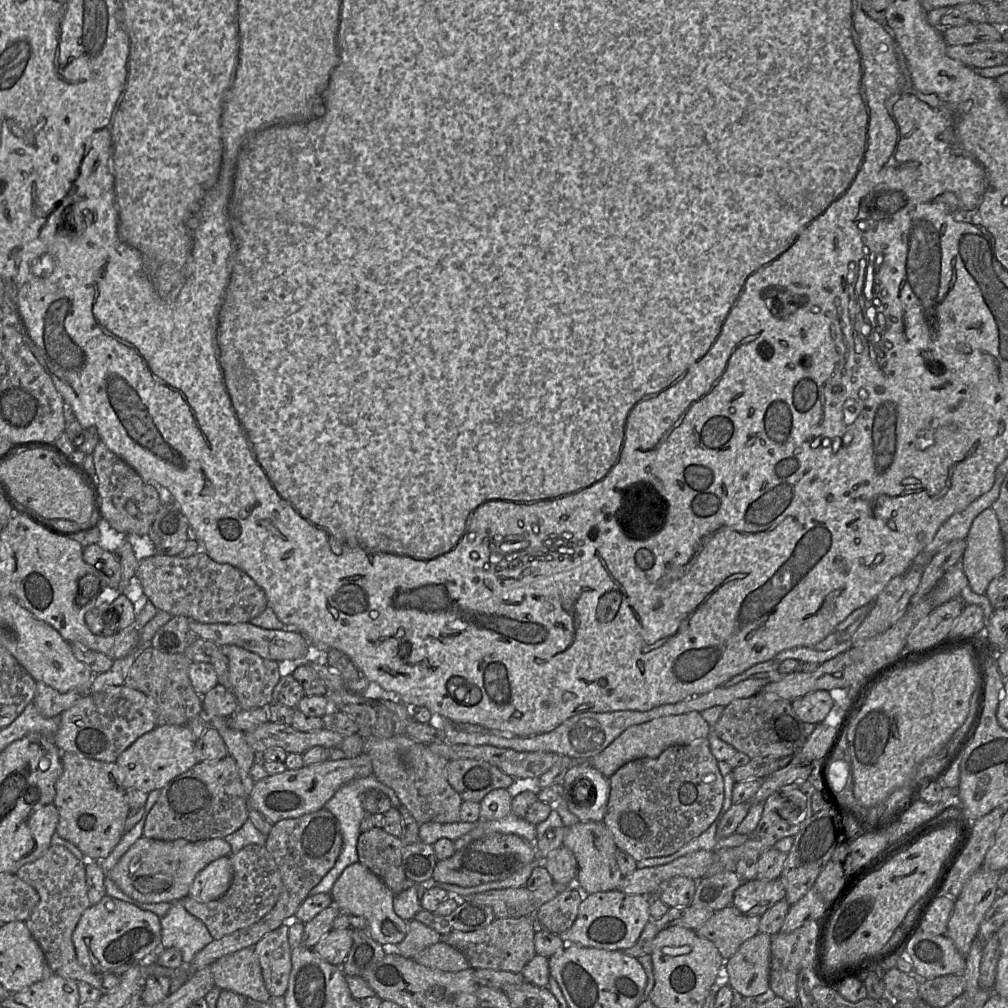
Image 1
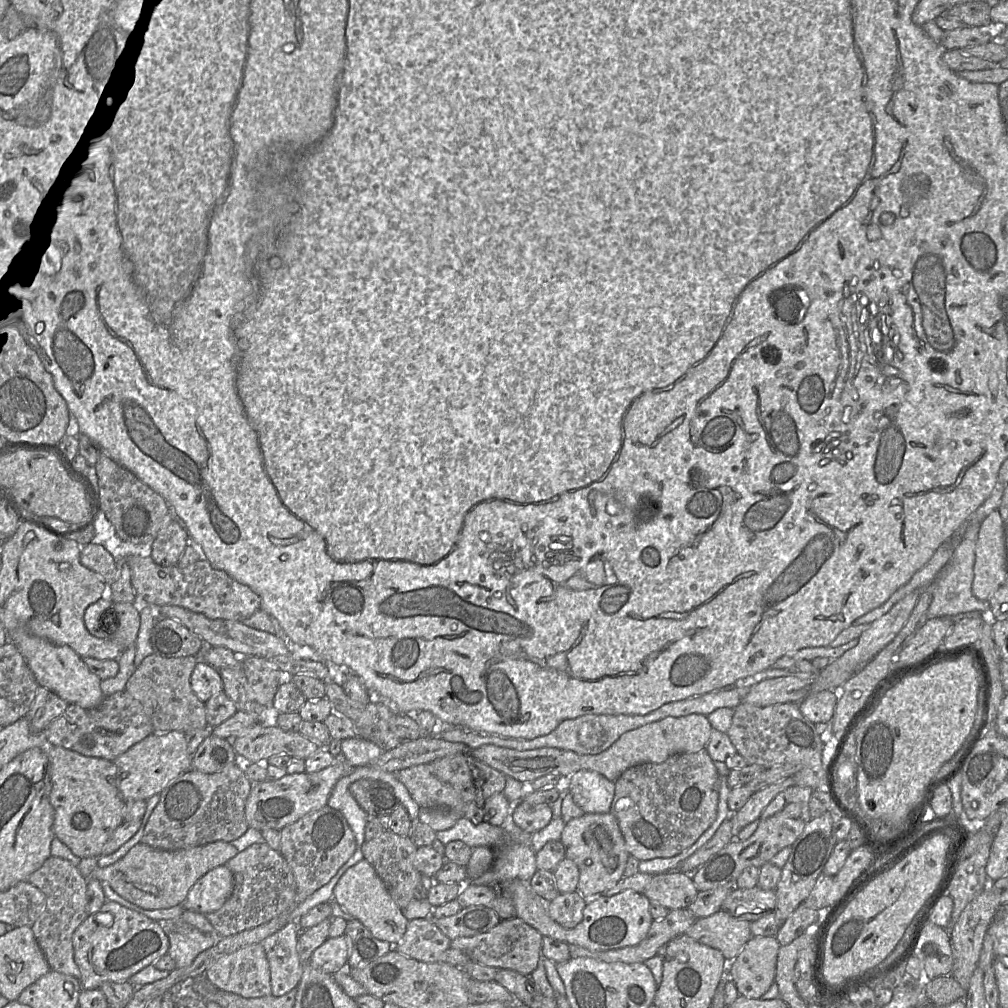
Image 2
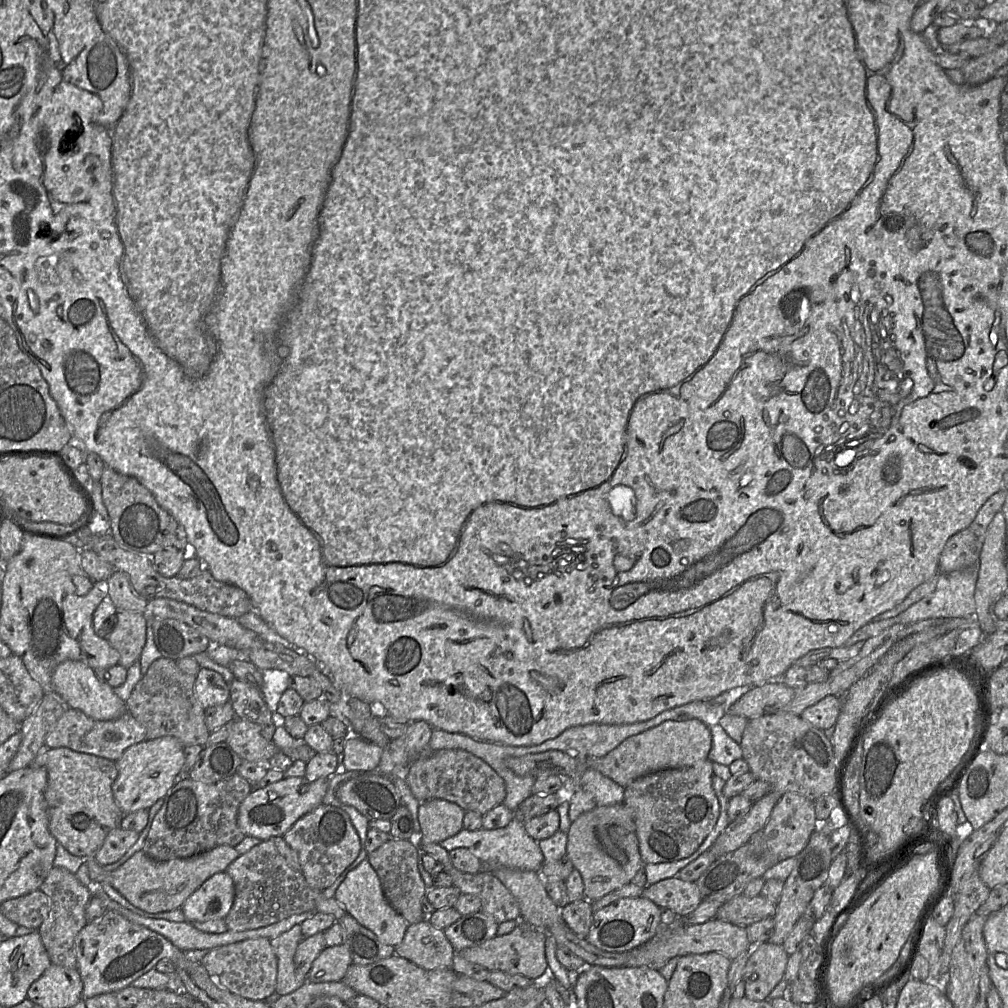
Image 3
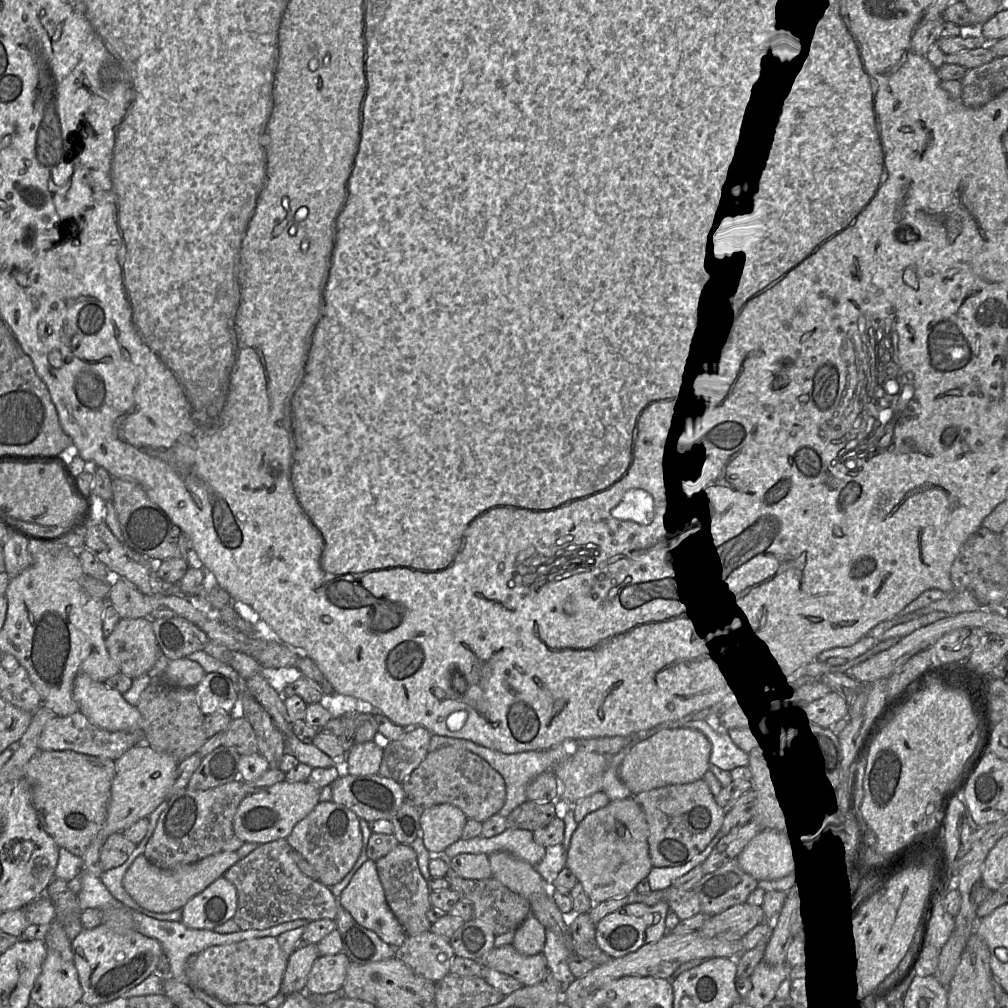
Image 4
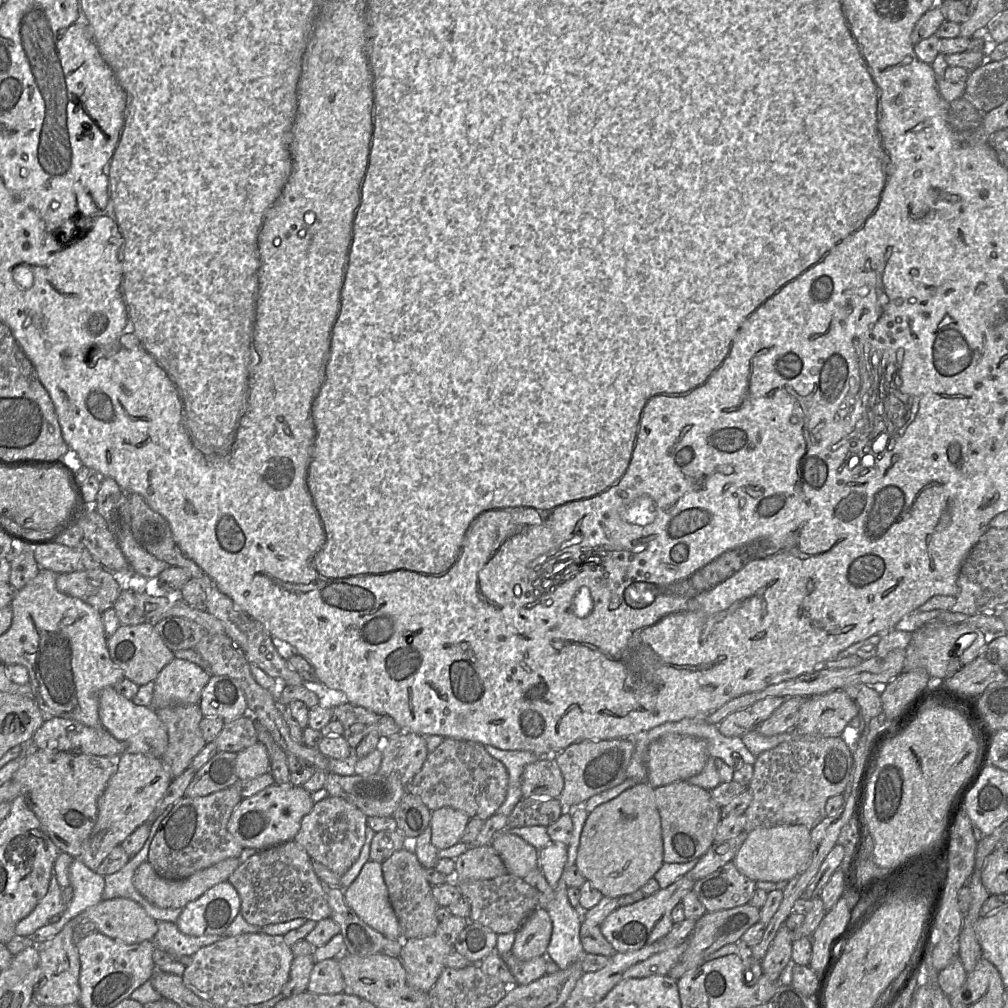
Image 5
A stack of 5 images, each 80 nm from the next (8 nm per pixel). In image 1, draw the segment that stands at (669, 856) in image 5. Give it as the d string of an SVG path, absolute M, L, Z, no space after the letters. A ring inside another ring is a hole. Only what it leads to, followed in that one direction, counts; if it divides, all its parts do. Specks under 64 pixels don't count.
M708 738L685 745L671 746L657 758L640 758L621 766L610 778L610 794L604 824L613 835L615 844L636 861L669 856L700 836L717 819L724 802L724 784Z

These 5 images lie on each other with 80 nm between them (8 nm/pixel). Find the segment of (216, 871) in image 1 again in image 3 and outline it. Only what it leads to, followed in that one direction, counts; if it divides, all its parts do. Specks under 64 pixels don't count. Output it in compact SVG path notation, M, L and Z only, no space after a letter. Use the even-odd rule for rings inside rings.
M226 871L208 878L183 903L187 922L224 919L234 902L234 882Z

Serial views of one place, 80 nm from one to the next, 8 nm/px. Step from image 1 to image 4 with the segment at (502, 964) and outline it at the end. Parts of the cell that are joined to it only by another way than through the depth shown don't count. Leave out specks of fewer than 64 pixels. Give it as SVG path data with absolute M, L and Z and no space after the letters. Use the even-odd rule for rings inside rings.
M513 944L494 947L478 962L481 966L513 976L523 985L542 982L548 966L543 952L535 955L524 955L518 952Z

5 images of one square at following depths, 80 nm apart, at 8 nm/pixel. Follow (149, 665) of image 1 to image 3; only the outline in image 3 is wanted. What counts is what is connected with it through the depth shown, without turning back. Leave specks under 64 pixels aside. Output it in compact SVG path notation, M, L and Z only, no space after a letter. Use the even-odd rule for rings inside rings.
M161 657L150 665L126 701L128 712L144 726L146 740L172 736L184 747L205 746L210 732L205 724L205 709L195 694L195 679L195 675L183 672L177 661L169 658Z

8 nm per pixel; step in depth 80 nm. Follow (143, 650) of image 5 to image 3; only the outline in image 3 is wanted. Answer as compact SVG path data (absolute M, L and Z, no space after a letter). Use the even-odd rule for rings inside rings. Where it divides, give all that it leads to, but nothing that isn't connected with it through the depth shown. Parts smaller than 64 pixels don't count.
M119 610L108 642L120 654L119 664L128 669L139 661L146 643L147 614Z

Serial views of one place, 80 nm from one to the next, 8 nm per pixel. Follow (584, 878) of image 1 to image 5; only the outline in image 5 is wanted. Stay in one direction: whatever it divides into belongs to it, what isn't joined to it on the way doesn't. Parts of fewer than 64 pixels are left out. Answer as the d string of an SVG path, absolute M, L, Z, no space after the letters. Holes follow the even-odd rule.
M648 783L636 784L587 816L574 866L603 897L619 898L638 891L663 863L661 819L654 788Z

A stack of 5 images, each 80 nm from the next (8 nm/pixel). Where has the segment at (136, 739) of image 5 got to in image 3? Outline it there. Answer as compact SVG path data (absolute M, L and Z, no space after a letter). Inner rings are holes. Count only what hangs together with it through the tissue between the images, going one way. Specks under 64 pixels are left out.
M67 660L60 663L53 671L51 683L53 691L66 707L78 709L94 720L115 720L128 712L126 702L114 693L112 687L100 680L91 667L81 661Z

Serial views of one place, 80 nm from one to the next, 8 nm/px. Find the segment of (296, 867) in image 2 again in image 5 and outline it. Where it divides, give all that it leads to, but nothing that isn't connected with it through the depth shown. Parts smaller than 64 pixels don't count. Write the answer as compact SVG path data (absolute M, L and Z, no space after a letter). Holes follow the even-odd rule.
M328 797L314 804L301 822L294 840L310 856L312 861L323 864L339 876L343 876L358 860L365 843L368 817L355 805L339 797Z

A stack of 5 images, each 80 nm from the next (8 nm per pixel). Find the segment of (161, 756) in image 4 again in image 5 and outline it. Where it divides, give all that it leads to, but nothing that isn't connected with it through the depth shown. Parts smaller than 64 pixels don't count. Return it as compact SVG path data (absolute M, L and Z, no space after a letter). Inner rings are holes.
M125 751L117 759L117 768L97 802L96 823L84 841L78 858L92 871L114 847L121 843L140 825L149 822L155 808L164 796L172 777L161 758Z

